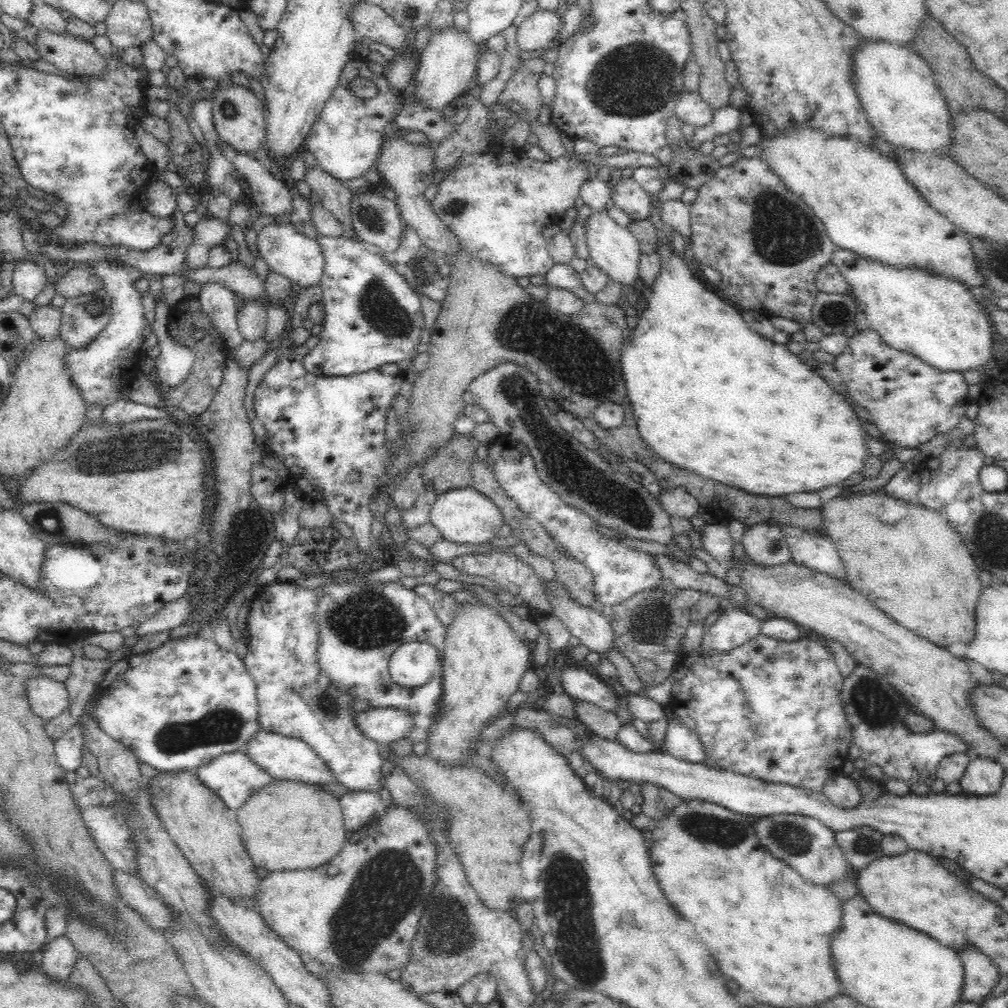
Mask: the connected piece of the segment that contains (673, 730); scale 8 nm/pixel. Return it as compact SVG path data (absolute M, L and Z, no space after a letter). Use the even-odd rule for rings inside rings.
M678 718L669 720L662 750L693 763L704 763L707 756L699 736Z

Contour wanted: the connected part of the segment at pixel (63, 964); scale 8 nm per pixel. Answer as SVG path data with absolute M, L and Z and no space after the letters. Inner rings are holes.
M65 935L50 938L43 949L40 969L50 978L66 980L73 971L79 958L79 952L72 941Z

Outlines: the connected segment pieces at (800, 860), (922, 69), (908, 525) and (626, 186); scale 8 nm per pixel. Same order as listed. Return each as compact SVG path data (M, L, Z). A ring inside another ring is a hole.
M778 814L758 817L752 829L756 833L758 843L763 848L766 848L770 855L784 861L789 867L794 868L806 882L829 888L832 883L841 883L851 872L845 860L844 851L835 841L835 832L813 817L798 814Z
M861 39L853 54L856 92L870 124L898 149L951 158L953 119L930 65L909 45Z
M883 489L870 493L852 493L851 495L835 494L834 498L824 499L819 509L822 513L823 527L826 529L826 535L835 542L834 545L836 545L840 558L845 564L850 586L858 591L860 595L866 597L874 607L878 608L878 611L882 611L884 615L894 620L894 623L898 623L898 625L912 631L914 635L918 635L922 639L926 639L926 641L930 641L930 643L934 643L934 645L946 650L953 644L958 644L958 642L967 645L973 641L976 626L975 608L983 590L978 576L979 570L973 556L970 555L970 551L966 548L964 541L962 541L962 537L951 528L949 522L940 513L932 511L929 507L918 504L916 501L904 503L900 499L893 498Z
M623 177L617 182L613 192L613 204L624 210L633 220L644 220L651 214L650 196L633 179Z

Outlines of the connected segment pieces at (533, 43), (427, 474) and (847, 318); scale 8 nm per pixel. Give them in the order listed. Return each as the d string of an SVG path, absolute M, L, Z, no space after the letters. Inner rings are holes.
M538 7L538 10L527 16L517 28L519 48L522 51L544 49L557 40L563 23L562 10L544 10Z
M453 434L451 440L444 447L438 449L434 457L428 458L424 462L423 482L431 482L437 494L447 490L472 487L471 464L476 460L479 443L473 434L462 434L462 436Z
M819 292L812 310L812 321L826 335L844 333L855 323L860 308L851 292Z

